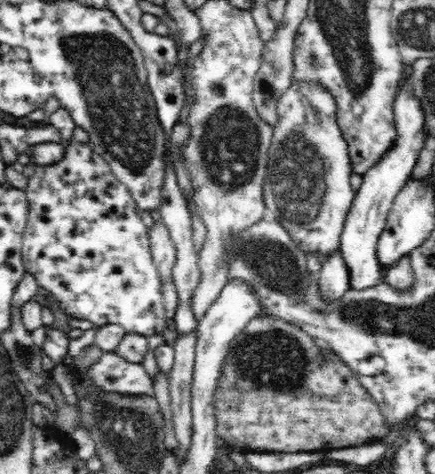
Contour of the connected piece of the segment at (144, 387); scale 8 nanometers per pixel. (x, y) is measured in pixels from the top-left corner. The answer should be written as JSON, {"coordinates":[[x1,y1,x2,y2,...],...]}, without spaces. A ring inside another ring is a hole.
{"coordinates":[[104,352,103,357,88,370,92,385,123,396,153,396,151,375,142,364,125,361,118,354]]}

